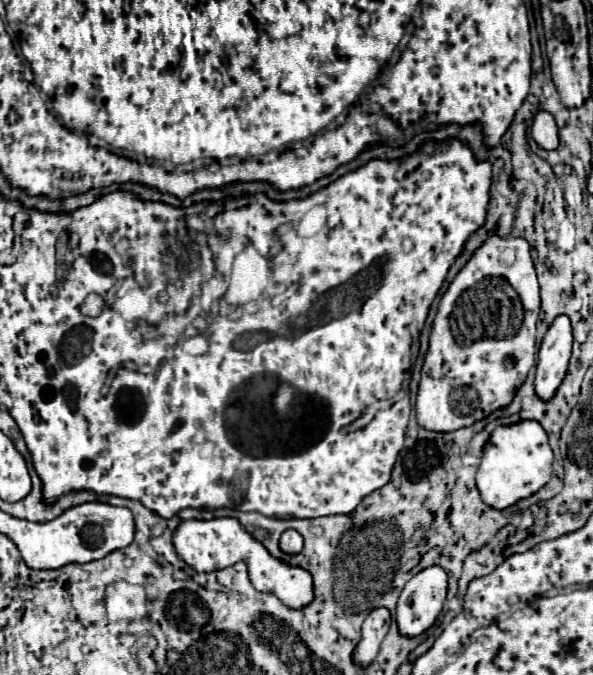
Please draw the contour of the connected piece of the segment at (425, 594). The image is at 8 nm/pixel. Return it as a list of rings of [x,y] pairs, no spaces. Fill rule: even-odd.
[[[438,566],[418,572],[406,583],[396,606],[396,622],[404,636],[418,636],[436,622],[447,587],[448,575]]]

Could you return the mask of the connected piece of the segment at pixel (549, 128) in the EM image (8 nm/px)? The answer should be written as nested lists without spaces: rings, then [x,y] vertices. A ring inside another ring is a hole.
[[[539,110],[534,117],[530,128],[533,139],[542,149],[556,149],[559,146],[559,135],[553,116],[549,112]]]

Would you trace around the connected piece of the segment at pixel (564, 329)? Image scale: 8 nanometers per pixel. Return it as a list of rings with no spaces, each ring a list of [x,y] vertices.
[[[558,316],[550,328],[546,330],[536,364],[536,394],[542,400],[550,400],[554,396],[558,384],[566,376],[568,360],[572,350],[572,328],[568,316]]]

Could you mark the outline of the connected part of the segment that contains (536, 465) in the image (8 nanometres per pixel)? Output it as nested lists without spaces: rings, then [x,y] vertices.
[[[520,420],[516,424],[494,428],[494,432],[490,434],[488,442],[482,448],[480,466],[476,472],[476,486],[478,486],[482,500],[488,506],[504,510],[504,508],[516,504],[518,500],[528,498],[534,492],[538,492],[550,480],[550,476],[552,476],[552,448],[548,446],[548,436],[546,436],[544,428],[536,420]]]

